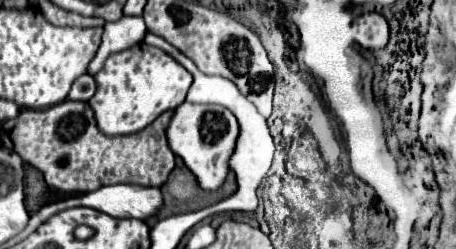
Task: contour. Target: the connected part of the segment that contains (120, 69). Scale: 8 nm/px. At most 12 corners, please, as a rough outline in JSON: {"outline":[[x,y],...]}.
{"outline":[[114,53],[90,99],[106,135],[176,109],[192,85],[170,55]]}

